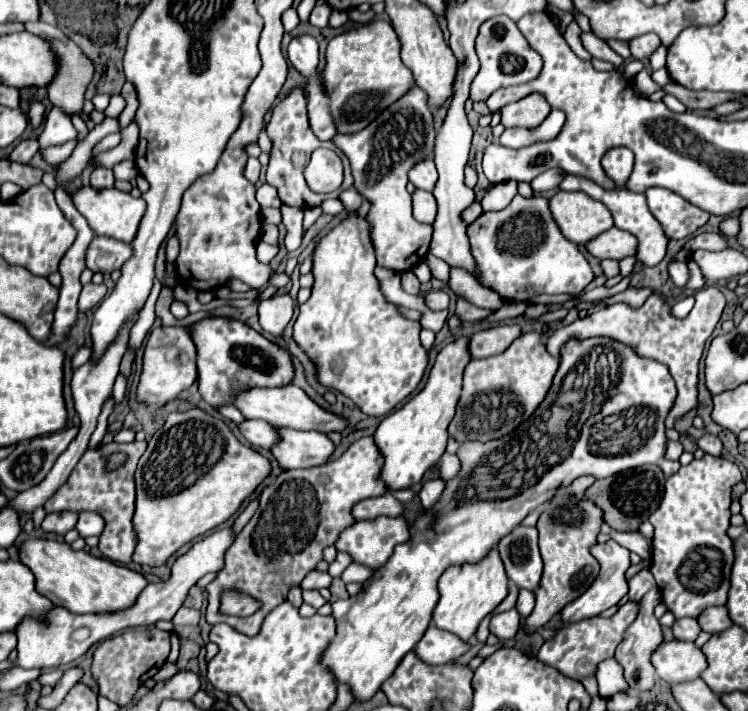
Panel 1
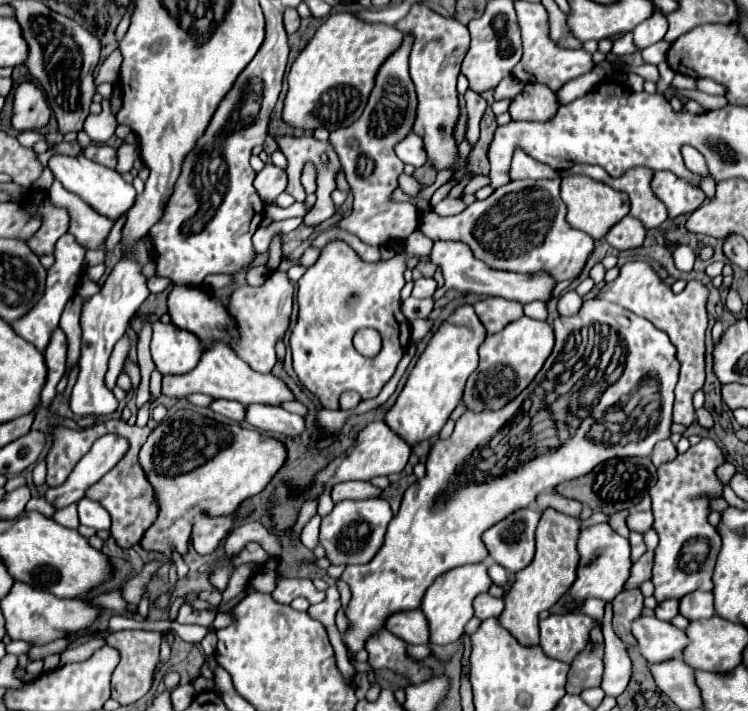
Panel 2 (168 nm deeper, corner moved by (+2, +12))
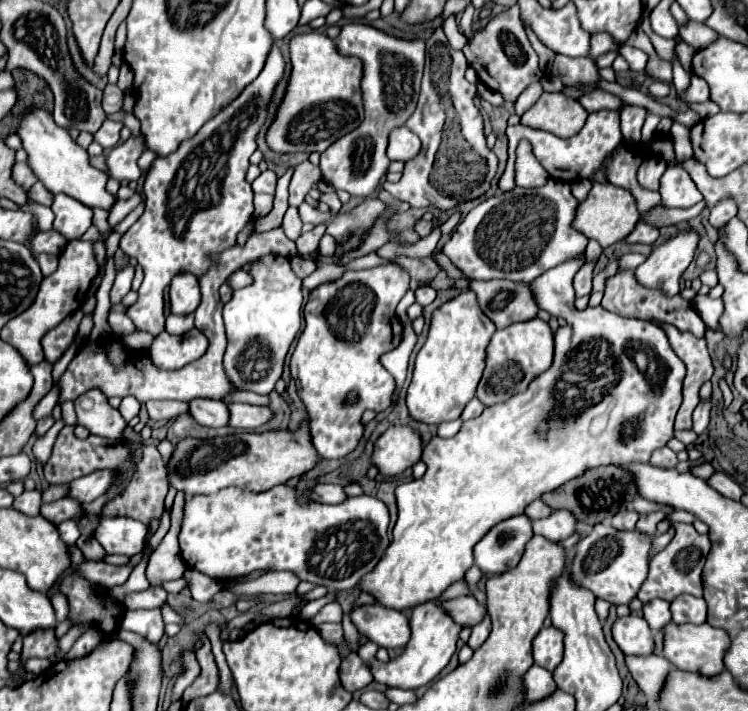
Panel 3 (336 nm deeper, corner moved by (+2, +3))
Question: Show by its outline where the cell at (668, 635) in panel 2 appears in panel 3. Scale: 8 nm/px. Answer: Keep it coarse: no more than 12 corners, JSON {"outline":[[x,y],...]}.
{"outline":[[618,617],[612,637],[626,655],[650,655],[652,631],[642,617]]}

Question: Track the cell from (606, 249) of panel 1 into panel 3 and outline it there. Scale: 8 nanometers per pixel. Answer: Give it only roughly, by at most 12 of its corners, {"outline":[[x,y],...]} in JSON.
{"outline":[[640,221],[626,243],[654,243],[660,229]]}

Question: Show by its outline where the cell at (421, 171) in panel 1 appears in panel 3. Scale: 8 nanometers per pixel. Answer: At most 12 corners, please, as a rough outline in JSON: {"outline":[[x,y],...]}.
{"outline":[[406,125],[388,135],[386,155],[408,161],[420,141]]}

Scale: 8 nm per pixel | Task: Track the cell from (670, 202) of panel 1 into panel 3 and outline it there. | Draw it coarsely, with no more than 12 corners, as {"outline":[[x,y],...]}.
{"outline":[[680,165],[666,169],[660,195],[666,207],[688,209],[702,193]]}

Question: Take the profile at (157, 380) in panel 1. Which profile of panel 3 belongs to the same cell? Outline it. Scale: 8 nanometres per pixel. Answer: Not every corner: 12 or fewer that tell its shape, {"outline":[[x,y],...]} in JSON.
{"outline":[[198,329],[182,337],[162,331],[150,355],[172,371],[196,361],[208,339]]}

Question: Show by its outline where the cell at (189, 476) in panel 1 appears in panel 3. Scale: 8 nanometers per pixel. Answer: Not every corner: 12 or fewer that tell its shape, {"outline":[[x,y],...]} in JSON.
{"outline":[[296,431],[184,439],[168,481],[186,495],[266,491],[320,461]]}

